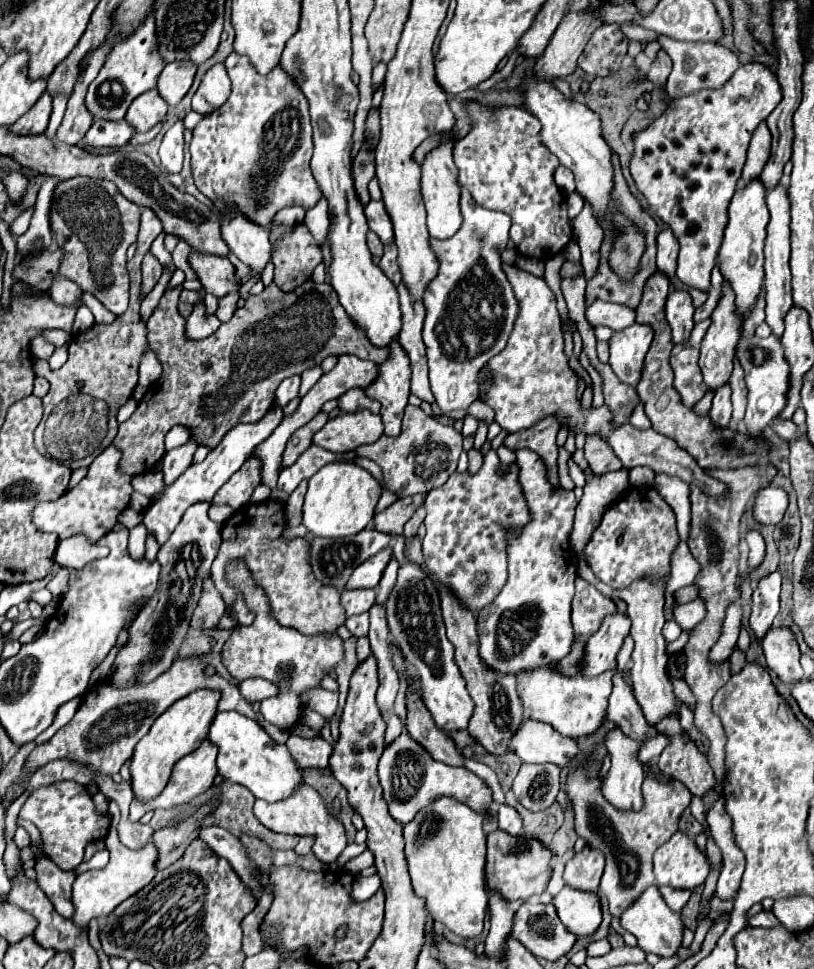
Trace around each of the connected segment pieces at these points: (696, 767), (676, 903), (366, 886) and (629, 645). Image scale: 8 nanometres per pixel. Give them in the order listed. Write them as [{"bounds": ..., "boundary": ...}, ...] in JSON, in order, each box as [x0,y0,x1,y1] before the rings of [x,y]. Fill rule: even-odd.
[{"bounds":[656,716,715,798],"boundary":[[[677,716],[664,718],[656,729],[669,738],[669,744],[659,758],[659,770],[665,776],[671,776],[683,782],[693,796],[703,798],[709,790],[715,788],[715,778],[707,756],[697,750],[697,746],[683,736],[683,730]]]},{"bounds":[659,886,691,912],"boundary":[[[659,886],[659,892],[661,892],[663,900],[671,906],[671,910],[677,910],[677,912],[687,904],[687,900],[691,896],[691,890],[673,890],[667,886]]]},{"bounds":[353,874,379,900],"boundary":[[[375,874],[375,876],[369,876],[369,878],[365,878],[365,876],[357,876],[355,878],[355,884],[353,884],[353,900],[367,900],[367,898],[371,898],[375,892],[379,890],[379,876]]]},{"bounds":[617,636,634,672],"boundary":[[[627,636],[623,642],[621,650],[619,650],[619,654],[617,654],[617,670],[619,670],[619,672],[623,672],[623,670],[625,670],[625,666],[627,666],[627,662],[629,662],[629,658],[631,658],[633,648],[634,640],[631,636]]]}]

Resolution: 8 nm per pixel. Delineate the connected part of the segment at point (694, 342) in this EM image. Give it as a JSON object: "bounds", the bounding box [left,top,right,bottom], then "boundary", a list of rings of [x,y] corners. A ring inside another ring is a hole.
{"bounds":[691,318,711,348],"boundary":[[[711,318],[701,320],[701,322],[695,324],[695,328],[693,328],[693,332],[691,332],[691,346],[693,346],[693,348],[697,348],[697,346],[701,344],[701,340],[703,340],[703,336],[705,336],[705,332],[707,332],[709,326],[711,326]]]}

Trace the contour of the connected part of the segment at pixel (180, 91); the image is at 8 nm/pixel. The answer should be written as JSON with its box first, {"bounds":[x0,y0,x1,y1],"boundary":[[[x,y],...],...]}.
{"bounds":[157,62,197,106],"boundary":[[[171,62],[163,68],[157,90],[167,100],[169,106],[179,104],[181,98],[189,92],[195,72],[197,72],[197,66],[189,62]]]}

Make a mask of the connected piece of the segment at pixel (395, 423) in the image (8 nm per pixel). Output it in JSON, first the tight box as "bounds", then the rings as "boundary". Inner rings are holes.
{"bounds":[365,344,411,436],"boundary":[[[391,344],[391,358],[379,366],[379,380],[365,388],[367,396],[381,402],[381,420],[385,426],[385,436],[399,436],[403,410],[409,400],[411,368],[407,354],[399,344]]]}

